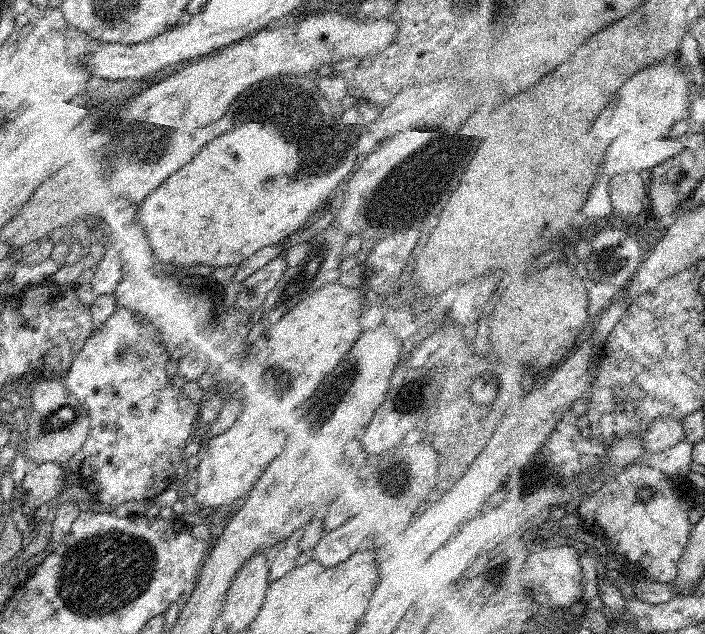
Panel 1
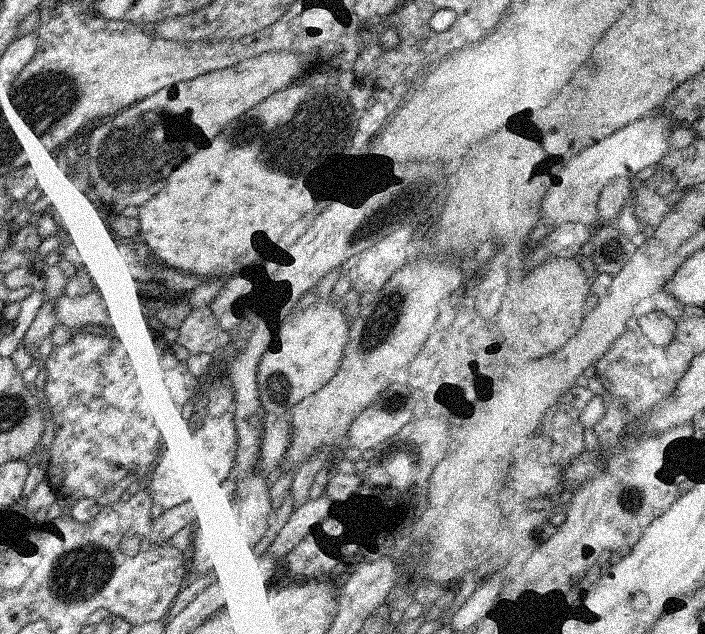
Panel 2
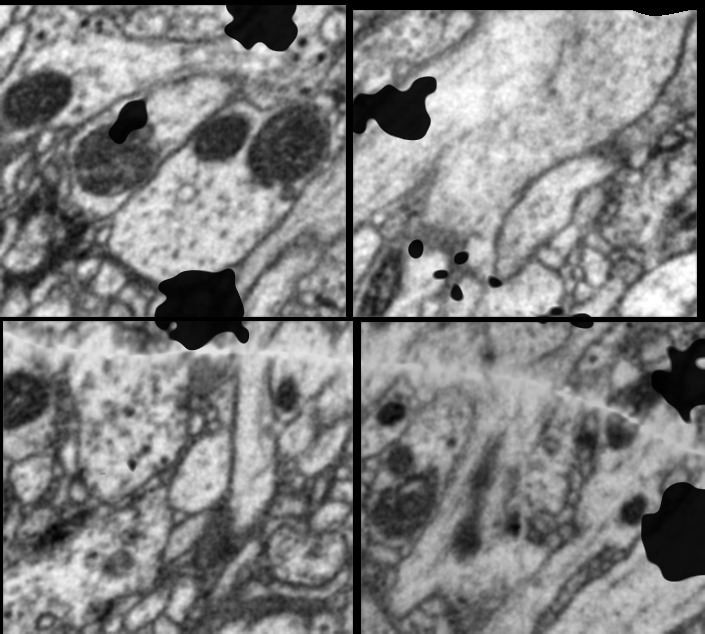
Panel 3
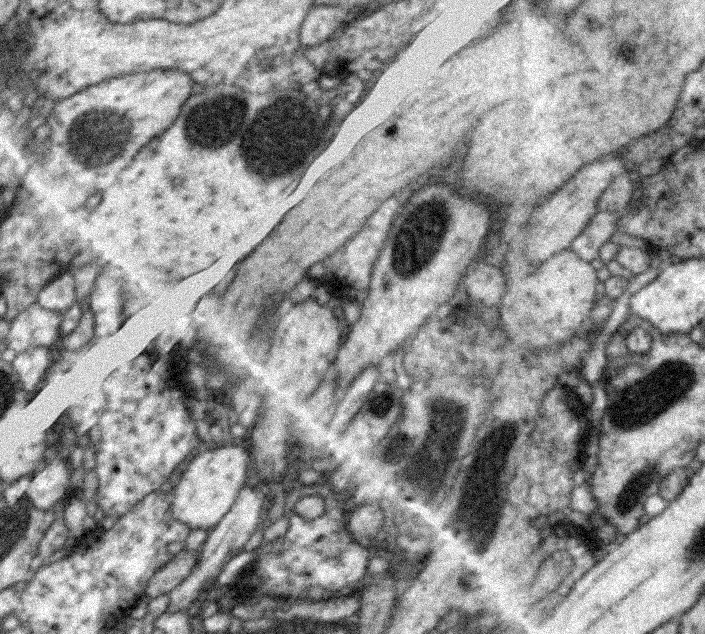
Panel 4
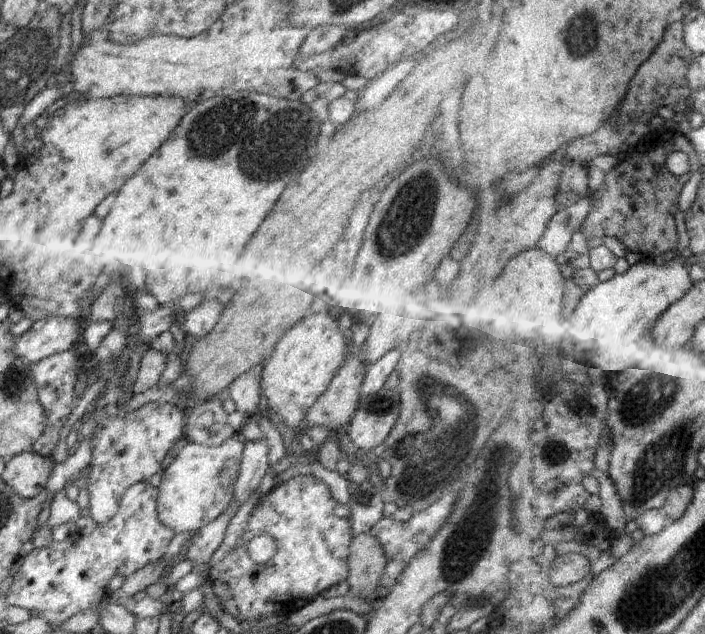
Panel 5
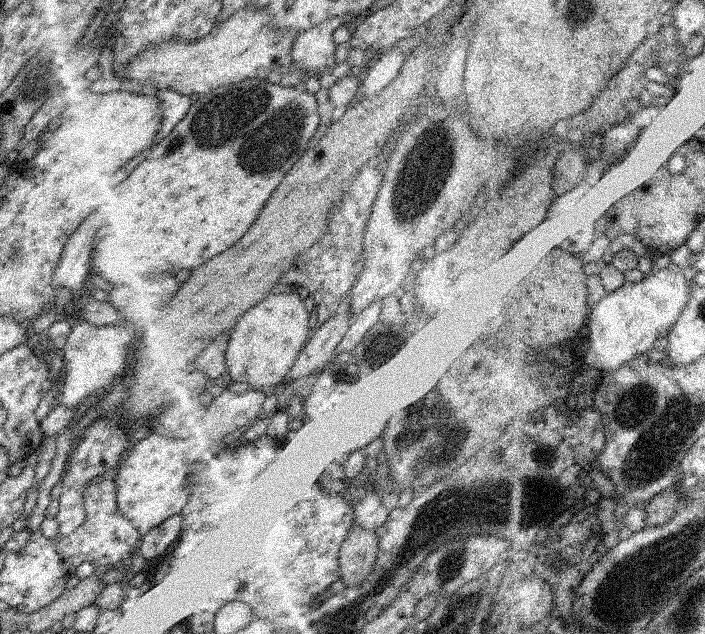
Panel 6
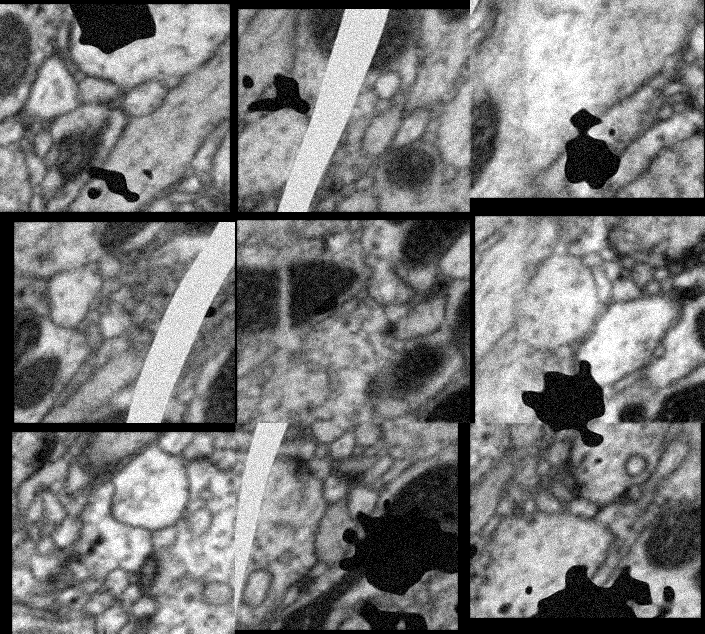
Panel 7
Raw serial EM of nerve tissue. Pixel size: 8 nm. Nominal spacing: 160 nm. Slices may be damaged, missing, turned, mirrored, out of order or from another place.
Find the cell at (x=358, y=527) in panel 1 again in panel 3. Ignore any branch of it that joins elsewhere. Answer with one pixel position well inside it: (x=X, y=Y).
(x=293, y=563)

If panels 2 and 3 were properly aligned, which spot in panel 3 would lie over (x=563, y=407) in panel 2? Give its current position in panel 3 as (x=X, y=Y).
(x=563, y=419)

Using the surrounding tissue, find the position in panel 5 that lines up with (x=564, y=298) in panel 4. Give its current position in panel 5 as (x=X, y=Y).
(x=532, y=299)

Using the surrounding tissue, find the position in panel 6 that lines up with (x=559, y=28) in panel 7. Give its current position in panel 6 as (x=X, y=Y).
(x=522, y=8)

